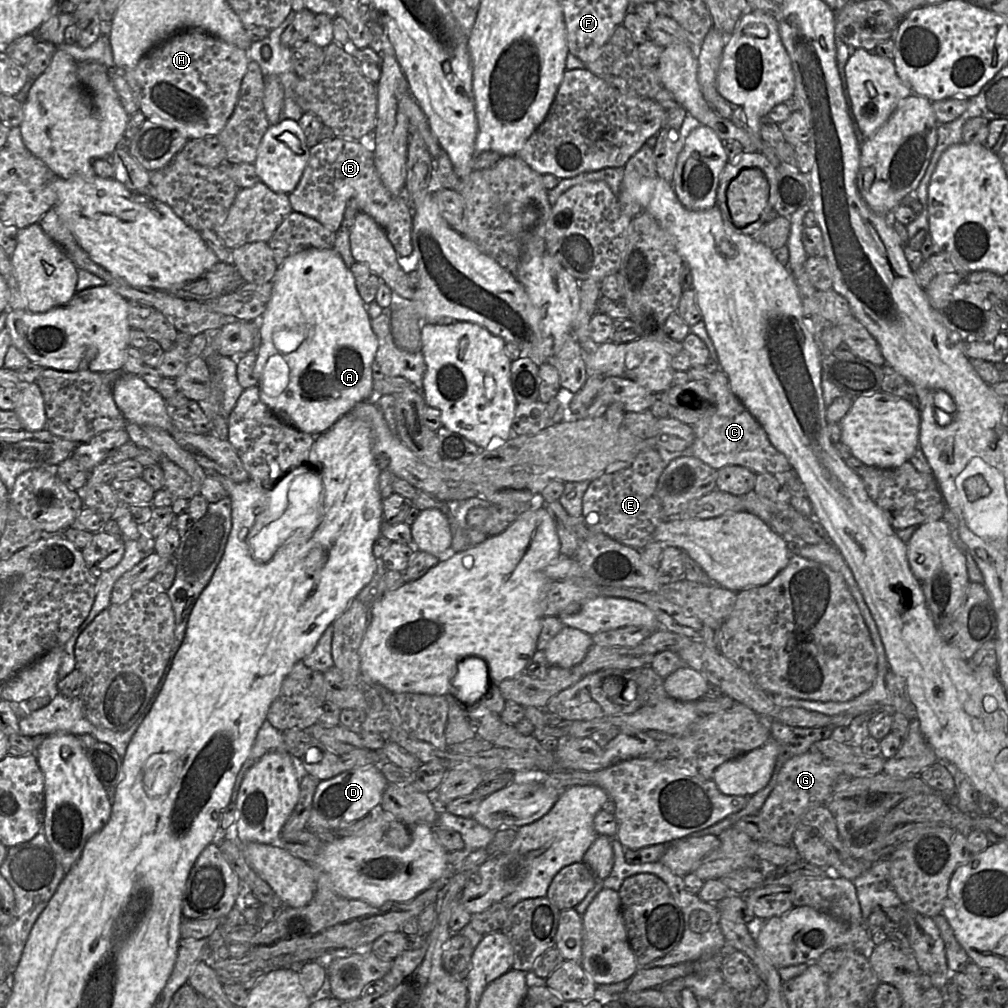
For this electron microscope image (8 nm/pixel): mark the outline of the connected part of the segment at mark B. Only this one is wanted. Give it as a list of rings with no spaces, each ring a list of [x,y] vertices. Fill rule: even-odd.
[[[341,137],[310,147],[303,175],[289,194],[293,211],[314,218],[336,233],[351,199],[356,201],[359,211],[370,215],[385,231],[398,257],[407,258],[412,254],[412,209],[405,197],[393,195],[382,183],[375,167],[373,147],[365,140]]]

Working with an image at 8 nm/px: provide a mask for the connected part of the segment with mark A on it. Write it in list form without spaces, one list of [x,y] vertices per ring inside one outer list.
[[[309,248],[287,257],[272,282],[272,296],[260,320],[261,344],[255,365],[260,397],[282,420],[318,436],[355,405],[374,396],[372,363],[378,340],[353,273],[334,248]]]

